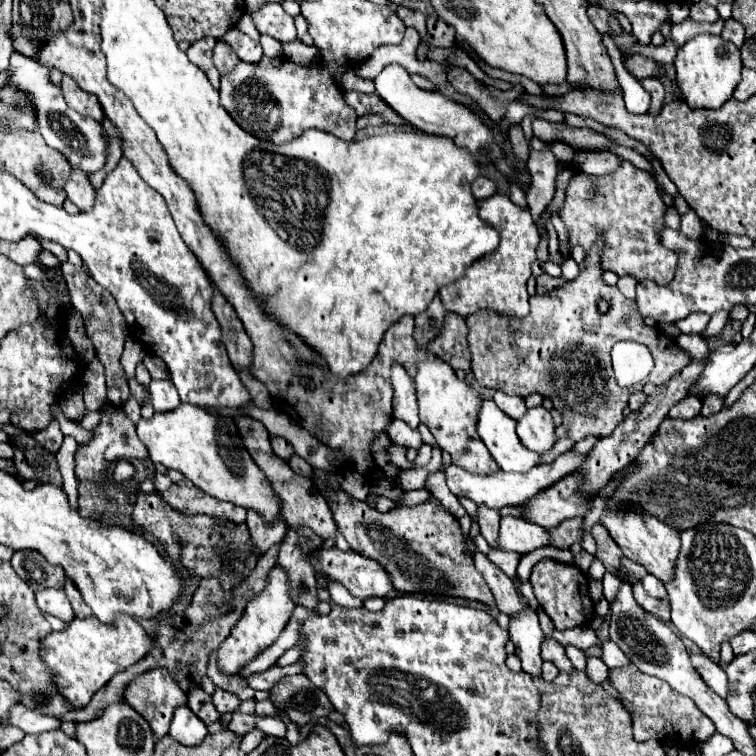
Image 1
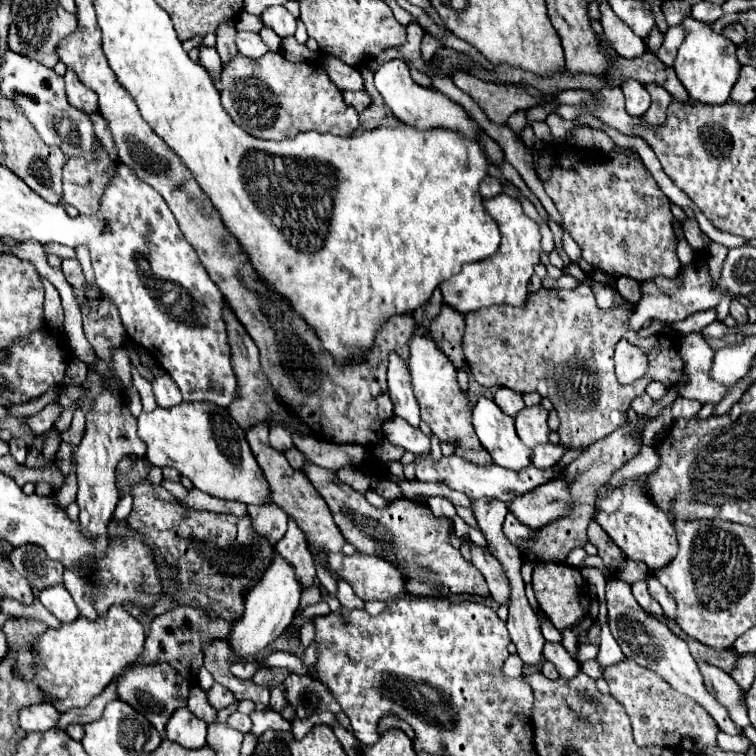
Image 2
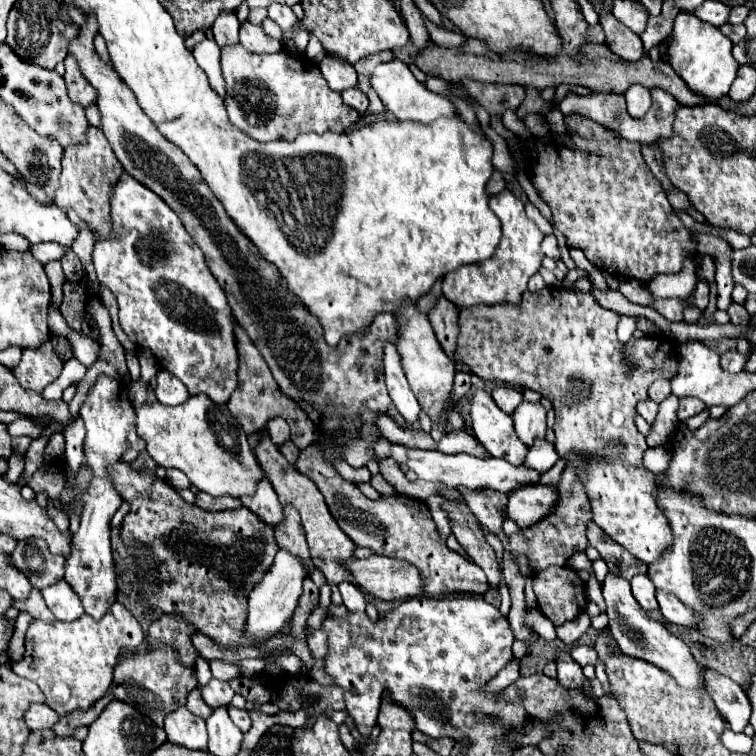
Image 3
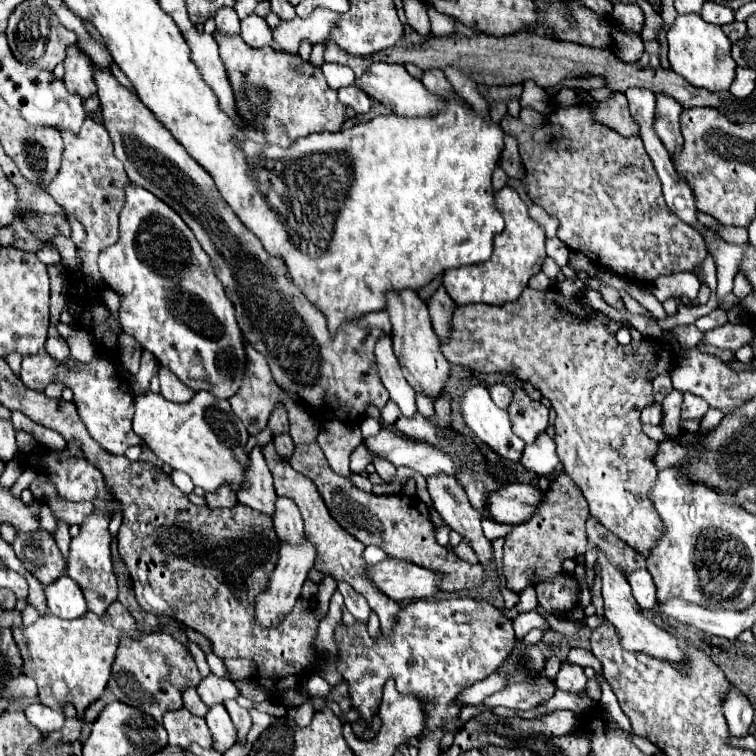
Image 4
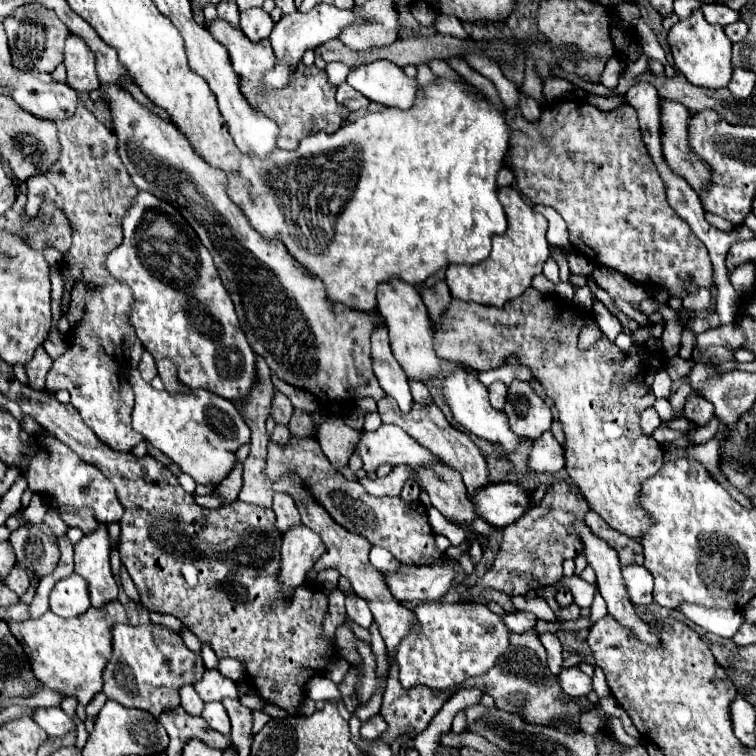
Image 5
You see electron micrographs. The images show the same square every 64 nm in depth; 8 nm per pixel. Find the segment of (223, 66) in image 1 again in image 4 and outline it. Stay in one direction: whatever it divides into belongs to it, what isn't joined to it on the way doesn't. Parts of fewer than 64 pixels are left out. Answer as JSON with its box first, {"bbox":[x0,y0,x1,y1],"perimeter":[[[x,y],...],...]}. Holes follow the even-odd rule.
{"bbox":[214,8,240,36],"perimeter":[[[220,8],[214,16],[214,22],[216,22],[218,34],[228,34],[228,36],[240,34],[240,20],[234,8]]]}

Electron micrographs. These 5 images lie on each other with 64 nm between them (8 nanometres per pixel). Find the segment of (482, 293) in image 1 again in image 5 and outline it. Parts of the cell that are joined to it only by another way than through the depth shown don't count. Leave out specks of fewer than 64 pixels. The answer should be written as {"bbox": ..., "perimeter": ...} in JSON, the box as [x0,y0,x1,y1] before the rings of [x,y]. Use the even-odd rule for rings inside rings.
{"bbox":[446,188,550,308],"perimeter":[[[500,188],[498,200],[502,202],[502,208],[508,218],[508,230],[502,236],[492,238],[492,254],[484,262],[472,266],[448,266],[446,284],[450,288],[452,298],[500,308],[508,300],[520,296],[530,286],[532,278],[542,272],[542,266],[550,256],[546,240],[546,218],[536,214],[514,188]]]}

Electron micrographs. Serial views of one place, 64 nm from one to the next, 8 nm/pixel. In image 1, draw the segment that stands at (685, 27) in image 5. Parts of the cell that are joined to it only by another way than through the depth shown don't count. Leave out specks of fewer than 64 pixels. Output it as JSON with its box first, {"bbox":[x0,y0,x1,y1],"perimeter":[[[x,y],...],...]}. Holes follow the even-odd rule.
{"bbox":[676,34,740,108],"perimeter":[[[700,34],[688,40],[676,56],[676,84],[682,92],[682,100],[692,108],[720,108],[732,98],[736,84],[740,82],[740,50],[728,44],[722,36]]]}

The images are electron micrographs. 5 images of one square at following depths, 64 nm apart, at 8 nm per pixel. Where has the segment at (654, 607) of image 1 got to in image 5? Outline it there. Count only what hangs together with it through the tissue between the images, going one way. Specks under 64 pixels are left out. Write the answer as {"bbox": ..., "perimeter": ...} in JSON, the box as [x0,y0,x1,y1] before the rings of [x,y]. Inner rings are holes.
{"bbox":[622,564,654,606],"perimeter":[[[632,564],[628,568],[622,568],[622,576],[628,586],[628,596],[632,604],[636,606],[648,606],[654,602],[652,590],[654,590],[654,580],[652,574],[638,564]]]}

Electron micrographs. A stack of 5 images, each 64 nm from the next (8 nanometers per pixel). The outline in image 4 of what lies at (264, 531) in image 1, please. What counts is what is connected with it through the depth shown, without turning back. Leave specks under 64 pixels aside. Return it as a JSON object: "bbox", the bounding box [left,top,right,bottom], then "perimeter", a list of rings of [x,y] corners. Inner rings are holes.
{"bbox":[238,446,276,516],"perimeter":[[[256,446],[250,452],[250,466],[248,466],[248,488],[242,488],[238,492],[238,502],[264,512],[268,516],[274,516],[276,512],[276,492],[272,486],[272,474],[266,466],[266,460],[260,452],[260,446]]]}

